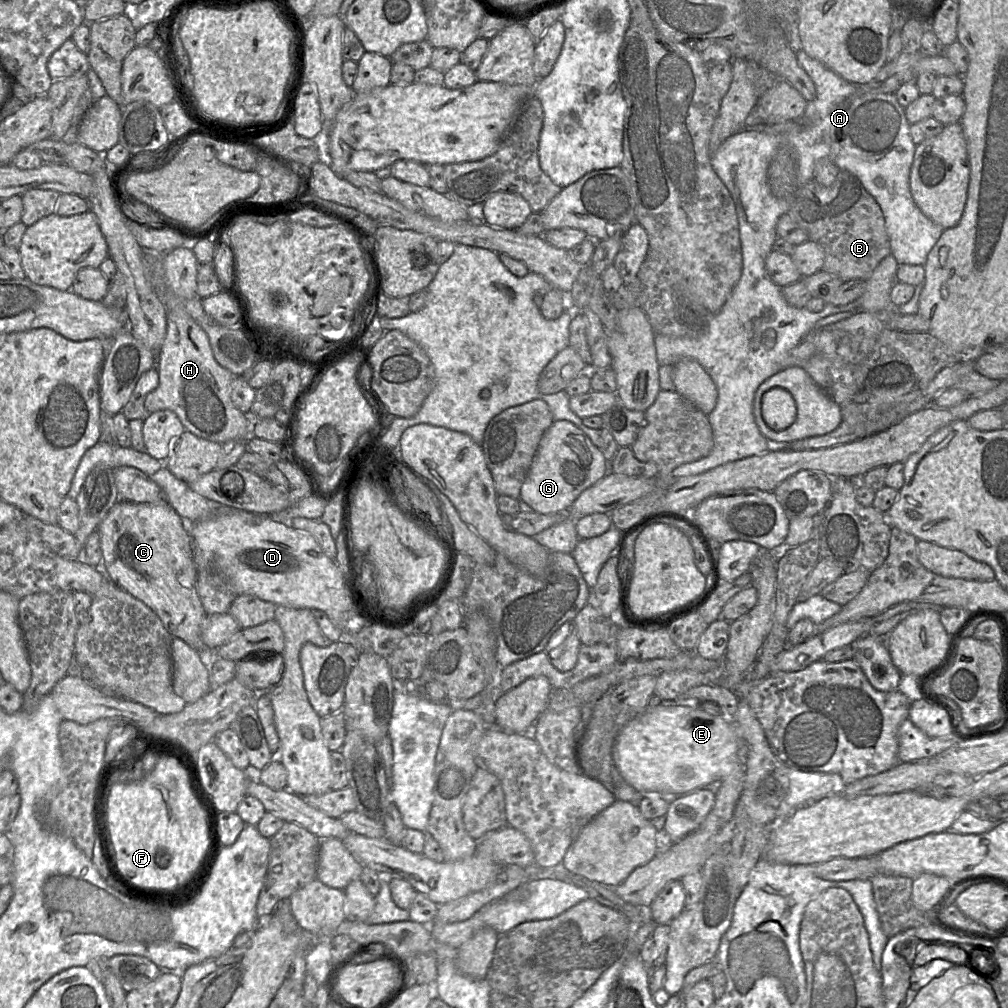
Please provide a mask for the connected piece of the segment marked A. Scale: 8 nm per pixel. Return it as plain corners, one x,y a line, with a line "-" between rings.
803,49
796,52
796,59
812,79
816,89
815,98
808,101
801,117
801,128
780,134
743,128
727,138
711,154
713,170
730,192
736,208
742,249
742,273
739,281
720,311
711,316
706,331
699,337
671,337
658,333
654,337
660,366
674,366
682,359
693,359
710,375
718,391
717,404
707,415
713,430
713,450
700,460
675,468
674,478
699,475
728,462
762,456
773,450
773,445
761,434
753,414
754,395
758,387
766,379
785,369
785,358
788,353
810,331
821,330
828,325
850,318
855,313
847,311
838,315
846,311
846,306
836,306
831,303
827,303
819,312
811,312
805,307
795,308
786,302
782,288
771,280
765,268
765,260
777,239
778,219
788,212
796,193
808,181
814,179
814,167
819,159
829,158
840,170
847,170
857,176
866,191
877,201
885,219
891,254
899,265
924,266
929,253
944,231
941,226
923,214
911,195
910,172
916,145
910,135
910,123
906,118
905,108
899,104
895,94
858,93
861,84
853,84
843,79
823,63
810,57

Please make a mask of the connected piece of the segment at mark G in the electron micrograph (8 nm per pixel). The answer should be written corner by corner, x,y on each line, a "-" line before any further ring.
557,420
543,434
536,454
521,487
520,500
527,503
534,512
554,514
567,512
576,498
587,488
601,480
609,472
609,461
602,451
575,424
568,420

